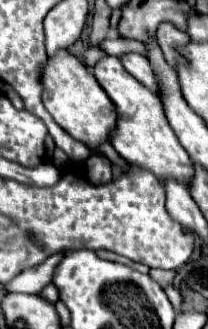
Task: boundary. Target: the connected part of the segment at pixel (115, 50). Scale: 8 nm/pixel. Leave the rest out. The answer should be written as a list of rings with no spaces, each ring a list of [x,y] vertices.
[[[122,37],[114,40],[105,39],[97,46],[103,49],[107,55],[116,57],[121,57],[123,54],[129,52],[137,52],[143,55],[147,53],[144,43]]]

